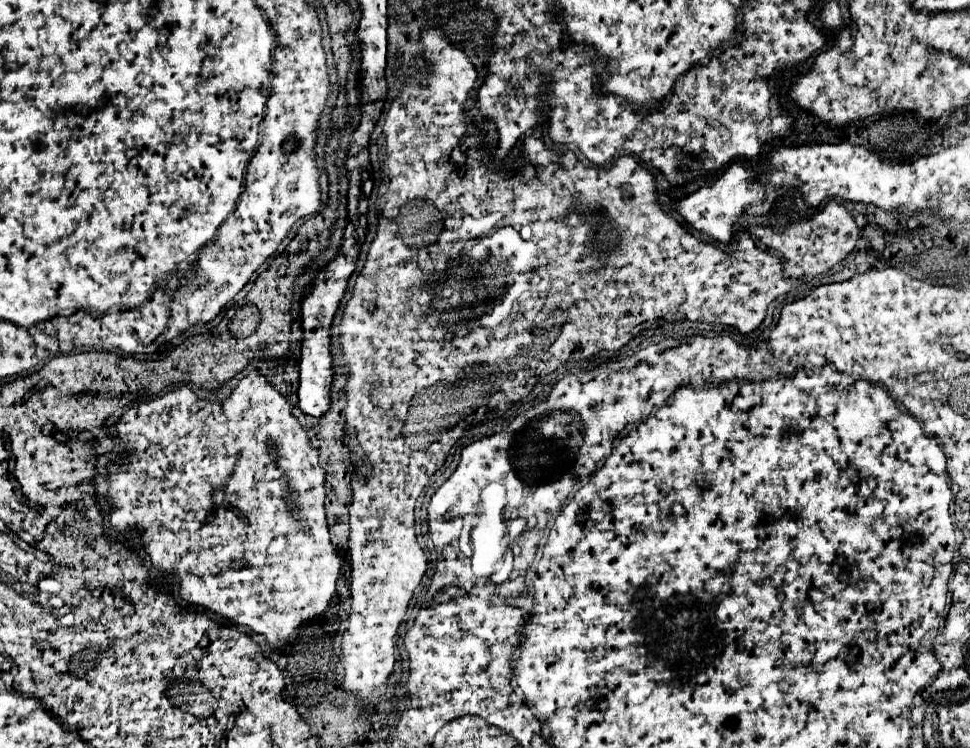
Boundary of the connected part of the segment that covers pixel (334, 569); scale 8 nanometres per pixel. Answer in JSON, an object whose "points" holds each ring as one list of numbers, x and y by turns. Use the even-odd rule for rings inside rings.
{"points":[[259,371,249,373,243,377,233,391,233,395,225,403,209,403,201,401,189,387,179,387,163,397,157,397,153,401,141,403,137,407,127,409,127,413,117,423,119,439,131,449,131,457,127,463,121,465,109,465,111,477,109,477,109,501,111,501,111,525,125,533,129,529,139,529,143,533,143,545,151,561,157,563,157,567,163,567,167,571,173,571,179,577,181,583,181,597,187,603,201,605,213,613,219,613,227,619,231,619,239,627,247,627,253,633,259,633,267,637,267,643,271,647,279,647,287,643,297,629,301,629,309,619,315,615,323,615,329,607,331,597,335,595,337,575,341,569,341,559,335,553,331,541,329,541,329,527,325,521,325,471,319,467,319,455,311,447,307,433,301,429,299,421,291,415,289,401,279,395],[215,493,223,493,225,501,217,503]]}

